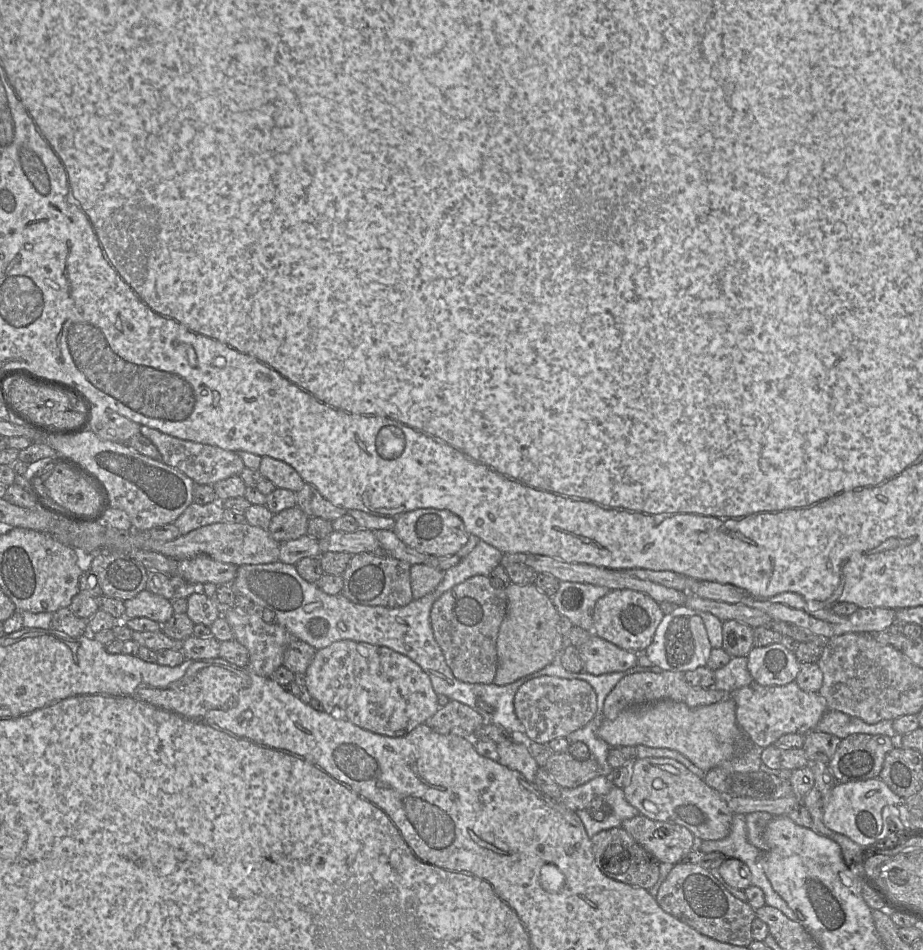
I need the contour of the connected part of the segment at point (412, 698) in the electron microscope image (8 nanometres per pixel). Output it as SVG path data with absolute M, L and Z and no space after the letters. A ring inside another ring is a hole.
M340 640L317 650L303 675L303 684L310 696L323 705L324 712L327 714L346 719L360 728L389 737L406 735L418 725L424 724L439 709L437 694L430 678L418 664L388 647L365 642Z

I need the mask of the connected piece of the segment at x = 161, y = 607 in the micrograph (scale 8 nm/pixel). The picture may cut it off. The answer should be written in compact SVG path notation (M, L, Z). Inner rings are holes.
M148 589L141 591L134 598L124 601L124 606L127 619L146 617L161 625L174 614L170 600Z

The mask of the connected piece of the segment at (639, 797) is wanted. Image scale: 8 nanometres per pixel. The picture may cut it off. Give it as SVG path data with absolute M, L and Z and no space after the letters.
M638 758L630 765L630 782L623 788L629 804L640 814L654 821L671 822L687 828L694 837L701 840L721 840L731 829L734 813L727 804L727 797L711 788L706 782L691 772L685 765L672 758Z

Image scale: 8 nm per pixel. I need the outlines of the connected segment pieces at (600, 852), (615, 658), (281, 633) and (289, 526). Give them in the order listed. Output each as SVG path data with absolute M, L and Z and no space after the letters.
M622 827L600 831L591 837L591 845L595 862L605 876L646 890L658 882L659 862Z
M592 631L590 639L578 648L583 671L592 675L623 672L637 665L637 654L622 649Z
M230 608L222 609L221 615L228 622L234 640L242 644L249 652L249 663L246 668L259 676L270 677L276 669L282 666L284 652L294 638L279 624L266 623L261 616L262 610L263 608L259 608L259 611L244 613Z
M297 505L274 514L268 531L279 543L295 540L307 534L309 516Z

